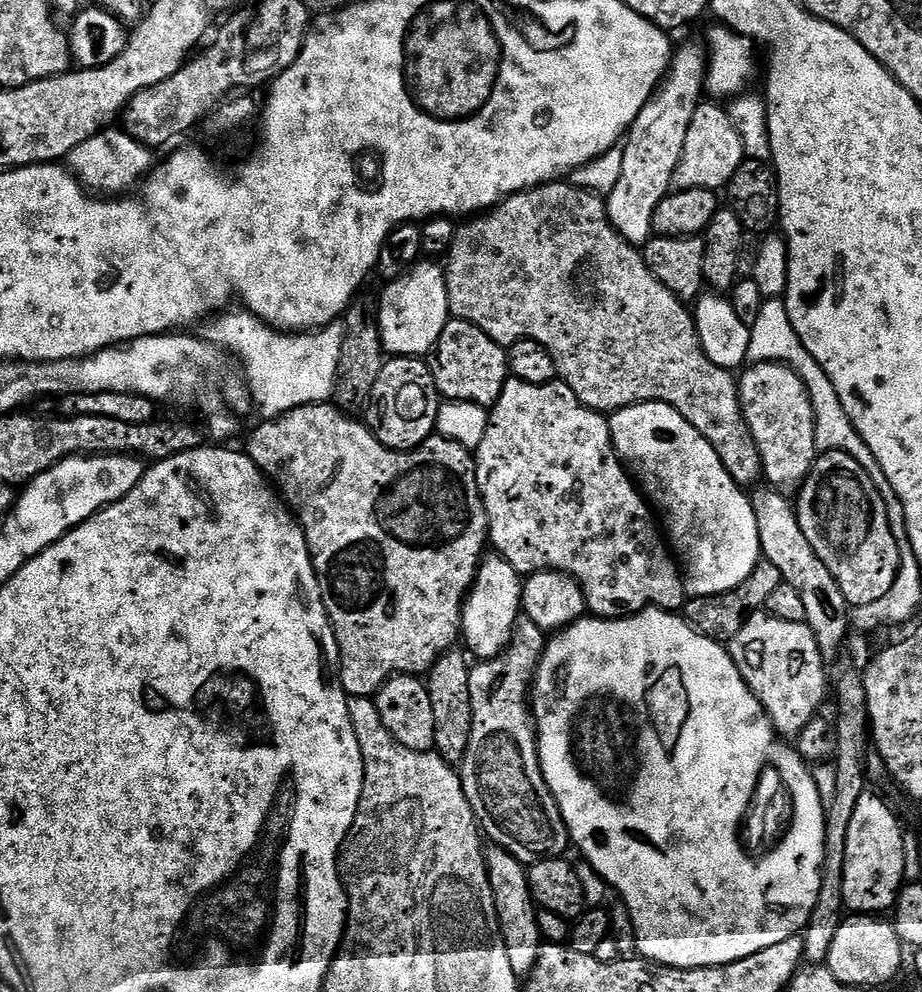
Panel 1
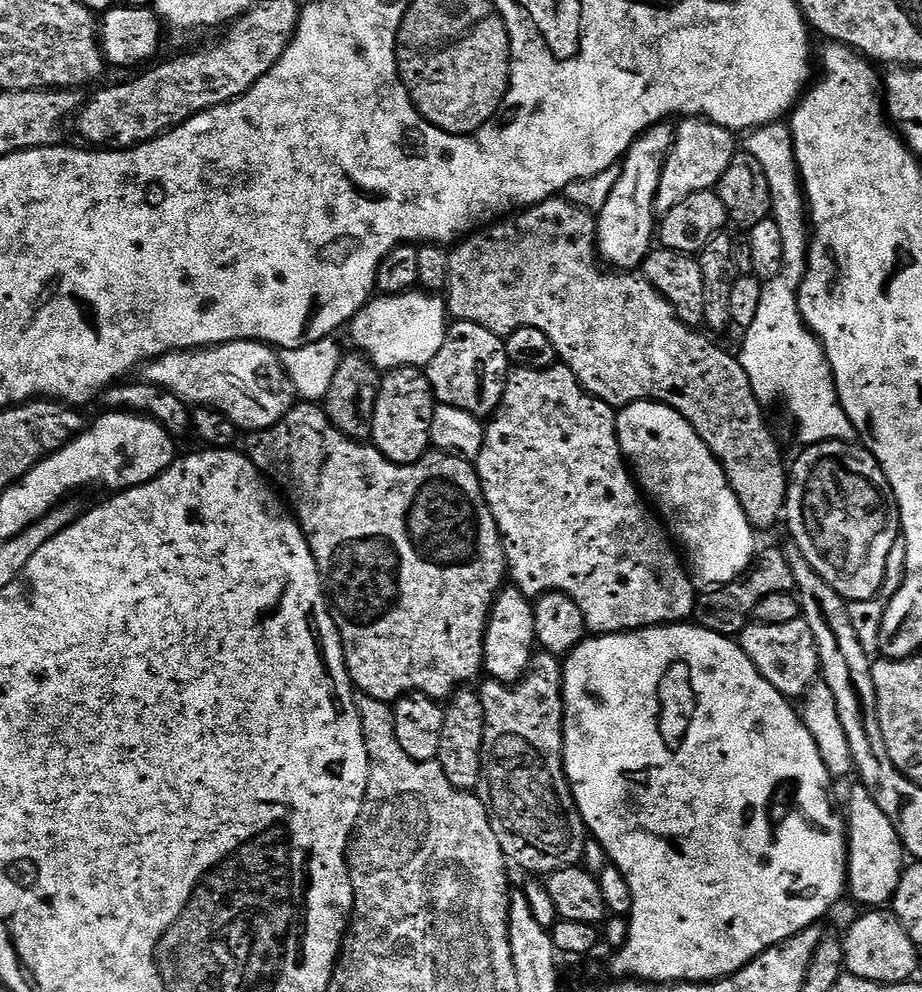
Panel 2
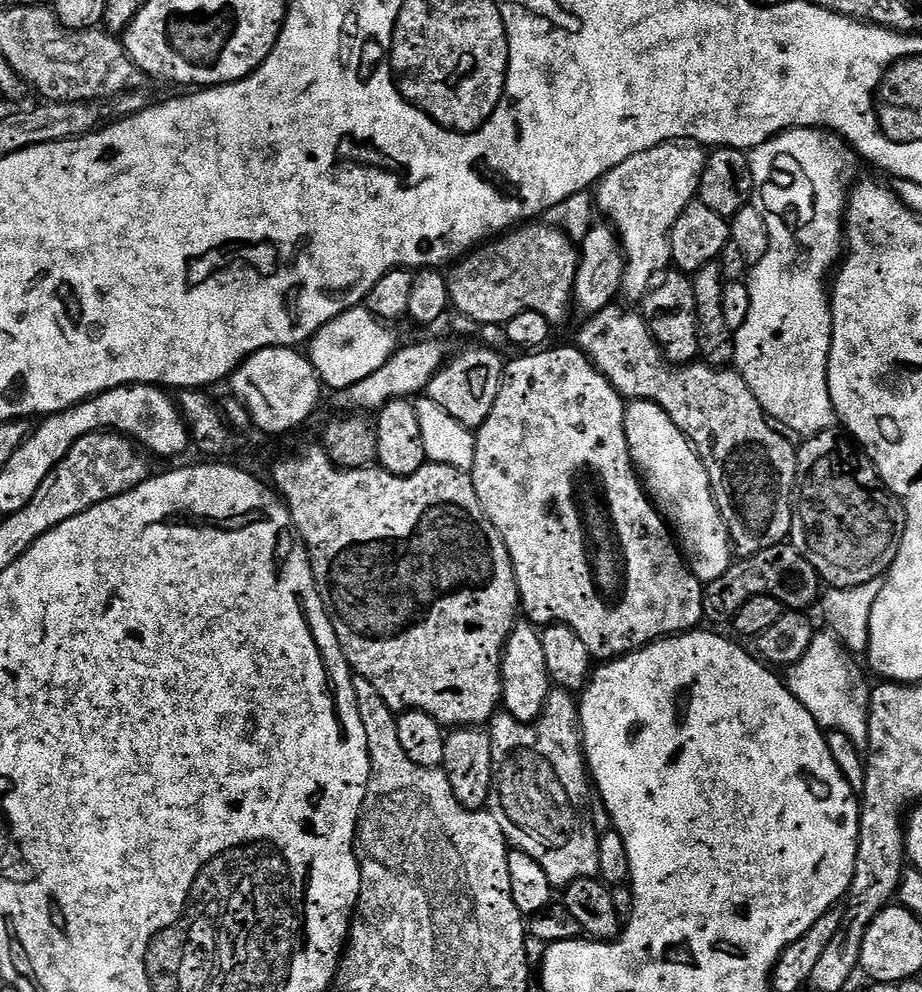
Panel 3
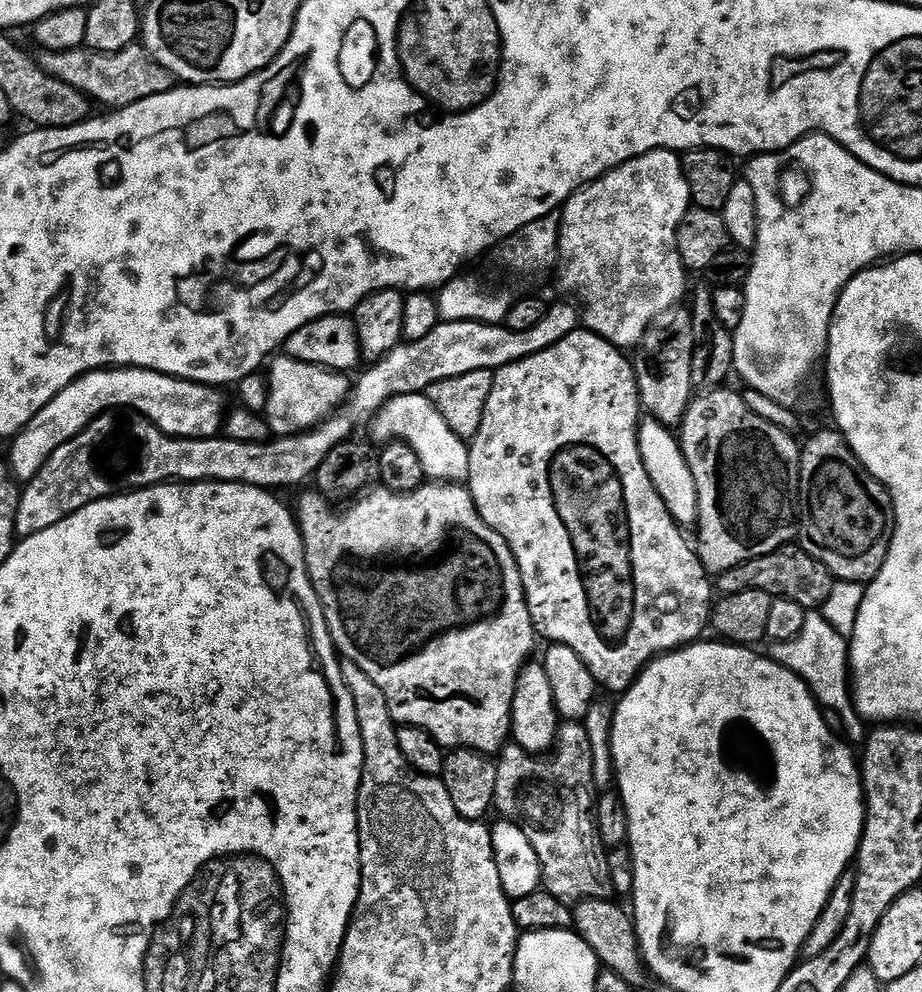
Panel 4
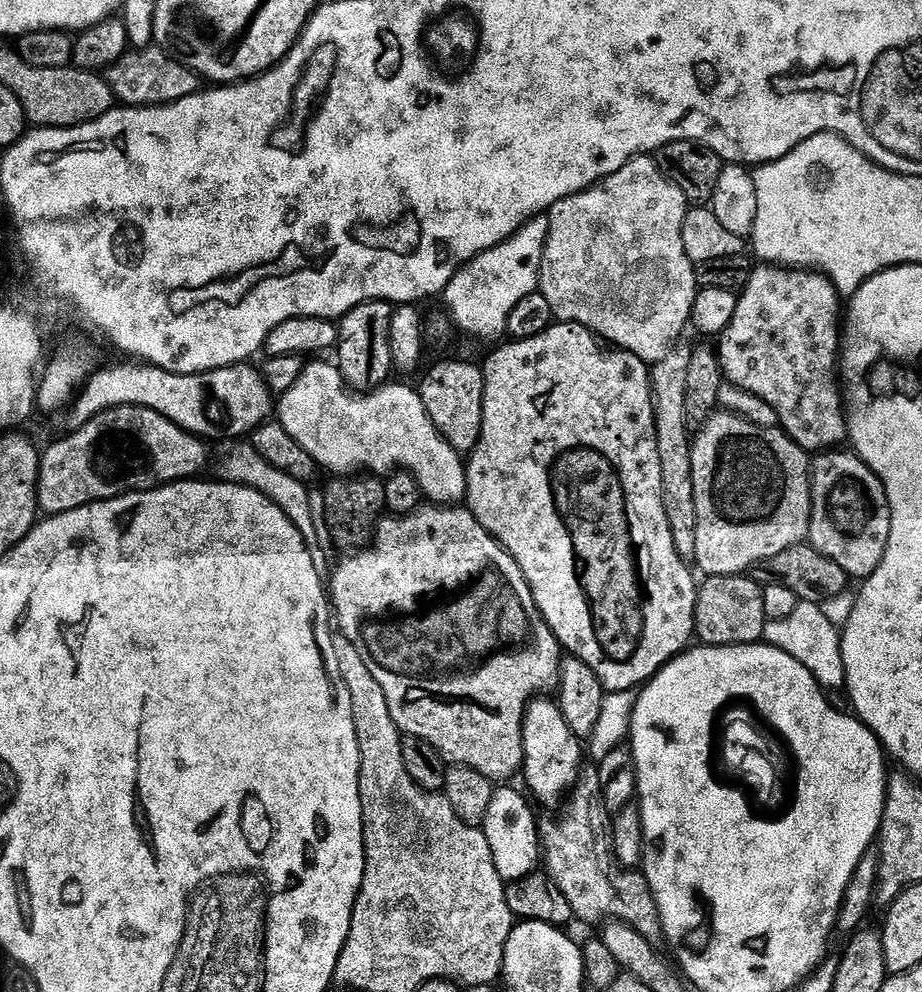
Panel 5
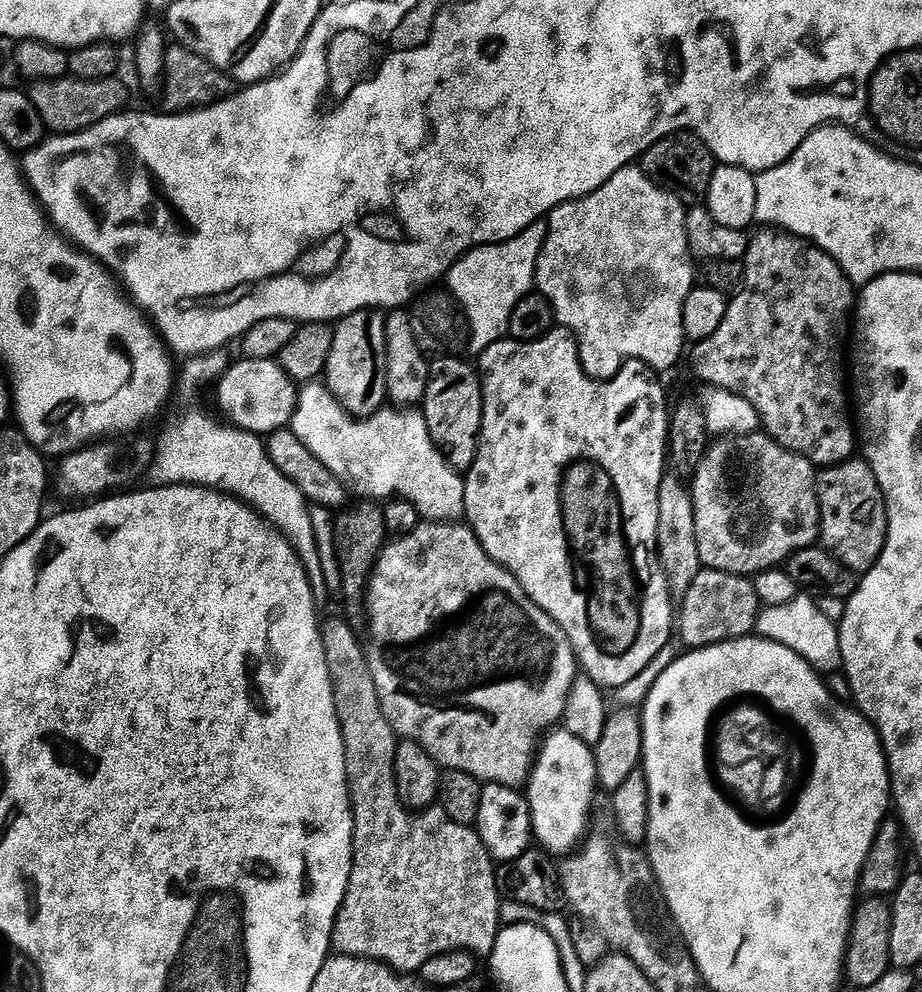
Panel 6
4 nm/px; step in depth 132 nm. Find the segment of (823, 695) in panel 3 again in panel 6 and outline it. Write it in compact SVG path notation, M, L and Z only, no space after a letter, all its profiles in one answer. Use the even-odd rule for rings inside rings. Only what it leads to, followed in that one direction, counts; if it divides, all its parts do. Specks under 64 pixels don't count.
M797 594L786 606L764 608L756 623L756 632L765 640L773 640L786 650L794 650L812 669L821 674L839 673L844 667L840 629L835 619L831 620L808 594Z

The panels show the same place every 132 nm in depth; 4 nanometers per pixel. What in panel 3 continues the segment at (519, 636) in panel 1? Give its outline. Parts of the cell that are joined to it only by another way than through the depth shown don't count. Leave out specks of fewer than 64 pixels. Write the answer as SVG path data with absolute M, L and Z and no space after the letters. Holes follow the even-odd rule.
M553 687L546 698L546 706L542 710L542 714L533 724L518 722L518 718L514 718L509 712L501 711L499 714L493 716L490 721L490 735L492 737L492 789L490 790L487 811L491 812L494 822L498 822L498 826L502 826L502 834L508 840L509 845L515 851L530 854L530 858L534 858L534 862L538 862L538 866L542 866L542 870L546 870L546 878L550 878L553 889L563 890L567 888L570 882L574 882L575 880L599 877L598 842L600 838L591 824L591 814L588 809L590 773L587 763L582 762L584 760L584 735L580 733L579 699L565 688Z

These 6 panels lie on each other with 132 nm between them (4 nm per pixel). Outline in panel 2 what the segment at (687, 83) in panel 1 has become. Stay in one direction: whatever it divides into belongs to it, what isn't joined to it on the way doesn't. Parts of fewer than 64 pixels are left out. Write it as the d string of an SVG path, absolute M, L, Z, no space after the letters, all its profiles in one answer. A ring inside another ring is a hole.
M671 123L653 124L628 148L619 165L618 182L606 206L595 217L596 251L605 265L616 270L636 270L654 247L654 233L658 228L656 195L664 169L664 157L672 148L674 128Z

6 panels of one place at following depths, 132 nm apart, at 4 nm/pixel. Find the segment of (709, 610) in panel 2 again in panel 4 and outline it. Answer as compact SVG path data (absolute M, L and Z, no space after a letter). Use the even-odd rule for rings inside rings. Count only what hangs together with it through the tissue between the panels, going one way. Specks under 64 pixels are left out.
M795 543L785 544L783 548L762 558L742 562L742 566L734 566L734 570L726 570L718 576L718 592L721 597L742 594L742 590L762 590L774 598L798 602L798 606L806 610L823 609L833 585L834 577L828 567Z

